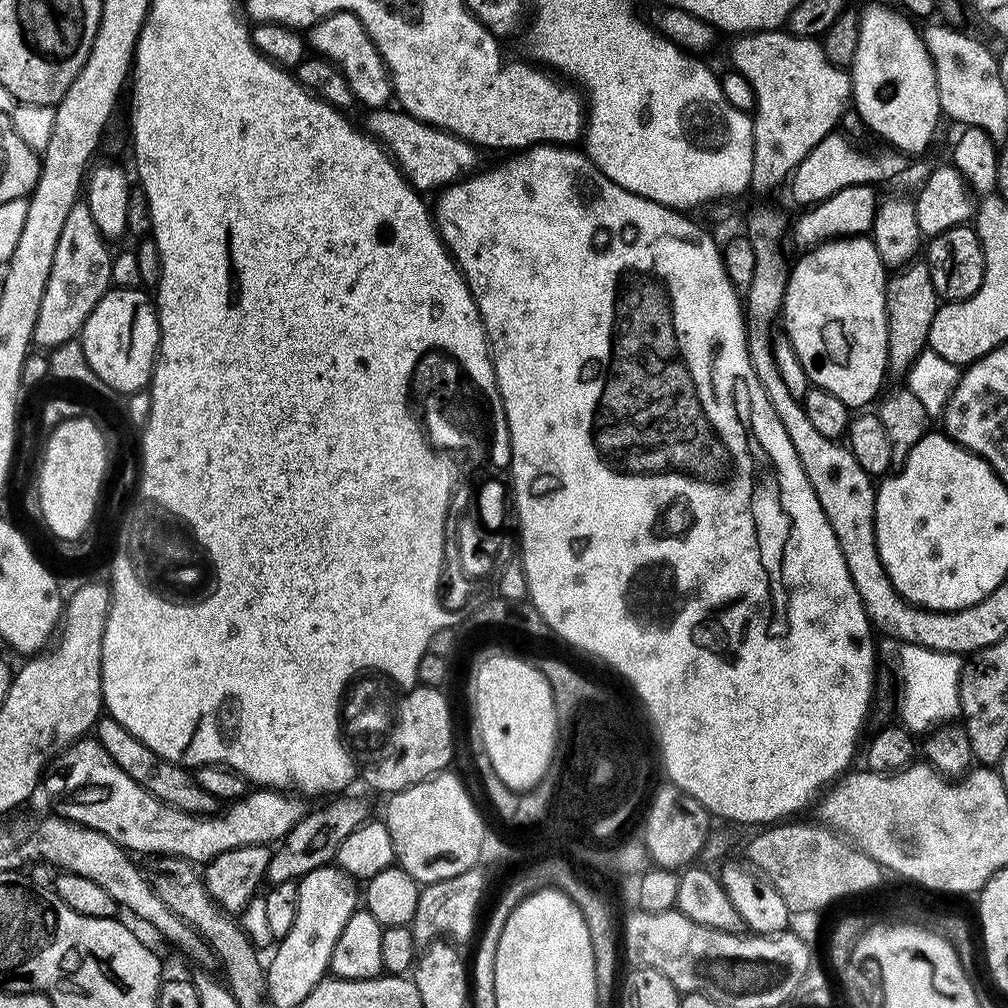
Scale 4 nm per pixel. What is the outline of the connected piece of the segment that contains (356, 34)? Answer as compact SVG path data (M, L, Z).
M331 12L307 29L306 39L317 57L329 60L346 77L353 97L359 103L361 100L366 106L365 109L385 107L393 99L388 68L357 16L349 12Z

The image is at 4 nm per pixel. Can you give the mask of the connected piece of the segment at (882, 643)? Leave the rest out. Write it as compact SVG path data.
M881 637L878 642L878 650L881 655L886 654L894 660L896 676L900 680L900 694L902 696L898 706L899 719L904 720L942 720L938 722L950 722L956 715L956 705L960 702L960 680L966 666L963 657L952 652L938 652L930 648L920 647L917 644L906 643L903 640L892 637Z

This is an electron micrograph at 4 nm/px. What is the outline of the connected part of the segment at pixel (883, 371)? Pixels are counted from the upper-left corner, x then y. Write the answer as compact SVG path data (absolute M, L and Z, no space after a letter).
M868 238L825 240L801 256L804 257L791 269L784 295L782 328L784 324L788 331L786 339L794 346L802 370L806 370L815 387L834 394L834 398L842 398L848 408L859 410L881 395L884 376L889 375L885 261L880 260L878 250Z

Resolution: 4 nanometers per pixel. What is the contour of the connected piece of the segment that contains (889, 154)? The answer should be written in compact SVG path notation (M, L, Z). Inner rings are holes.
M839 131L831 132L802 162L796 167L790 177L790 189L792 188L792 200L800 206L820 204L826 198L838 194L838 190L846 190L846 186L858 186L859 184L871 184L880 186L883 180L892 180L904 168L905 153L897 152L891 146L880 146L877 152L863 152L855 148L846 137L840 136Z

